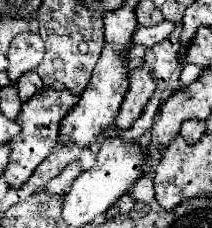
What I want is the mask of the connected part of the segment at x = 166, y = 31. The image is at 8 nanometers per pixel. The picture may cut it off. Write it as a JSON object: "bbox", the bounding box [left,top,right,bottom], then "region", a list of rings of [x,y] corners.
{"bbox":[134,20,176,46],"region":[[[164,20],[162,24],[158,26],[152,26],[152,28],[138,28],[134,32],[134,44],[142,44],[142,46],[154,46],[158,42],[162,42],[166,36],[170,36],[174,32],[176,24],[174,22],[168,22]]]}

